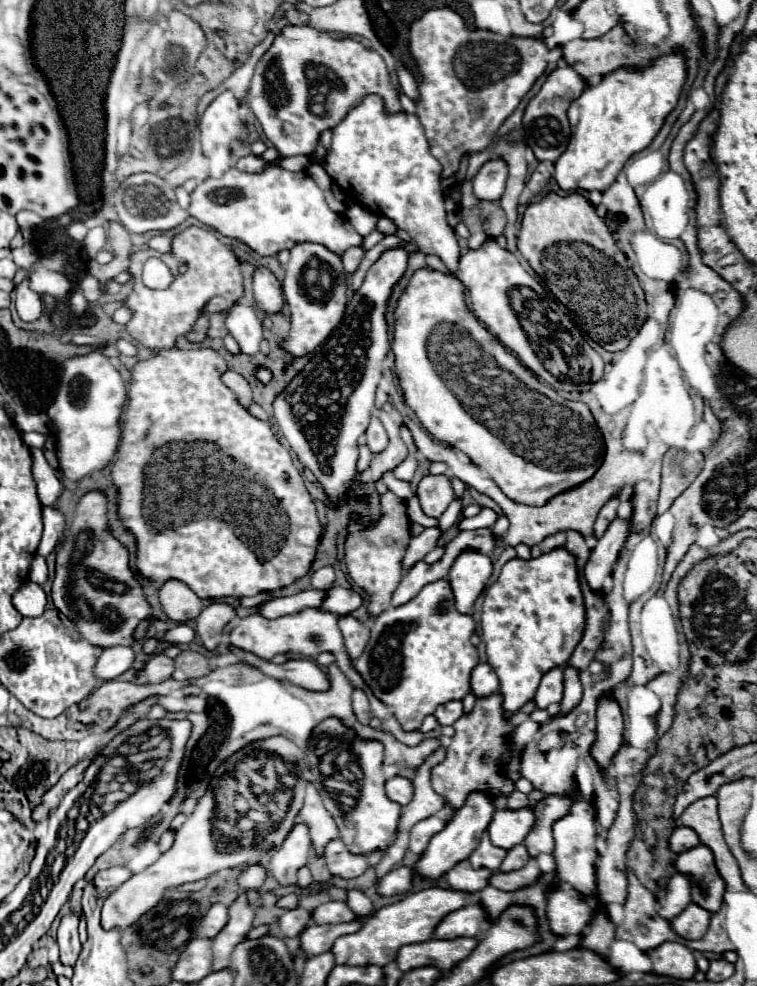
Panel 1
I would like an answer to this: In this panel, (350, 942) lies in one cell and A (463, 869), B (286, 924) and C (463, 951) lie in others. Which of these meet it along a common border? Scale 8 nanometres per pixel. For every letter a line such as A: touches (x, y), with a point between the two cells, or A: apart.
A: touches (461, 889)
B: apart
C: touches (411, 943)

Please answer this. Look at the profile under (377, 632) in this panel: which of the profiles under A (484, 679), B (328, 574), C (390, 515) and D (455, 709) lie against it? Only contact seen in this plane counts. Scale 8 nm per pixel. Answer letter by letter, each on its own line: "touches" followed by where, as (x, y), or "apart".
A: touches (470, 675)
B: apart
C: touches (382, 612)
D: touches (444, 703)

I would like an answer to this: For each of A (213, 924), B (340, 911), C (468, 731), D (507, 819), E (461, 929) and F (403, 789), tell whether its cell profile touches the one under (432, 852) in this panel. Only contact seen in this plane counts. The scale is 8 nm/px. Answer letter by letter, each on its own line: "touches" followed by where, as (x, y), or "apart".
A: apart
B: apart
C: touches (467, 797)
D: touches (491, 817)
E: apart
F: apart

